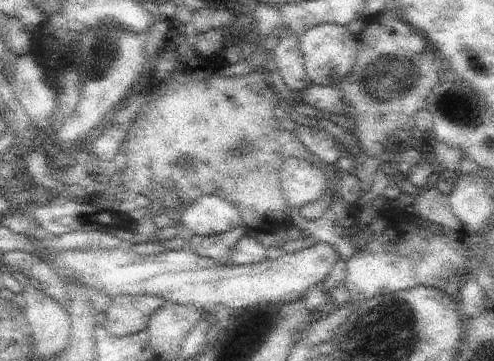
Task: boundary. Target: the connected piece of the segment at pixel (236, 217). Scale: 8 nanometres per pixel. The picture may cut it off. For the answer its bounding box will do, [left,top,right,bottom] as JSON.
[179,195,244,235]

